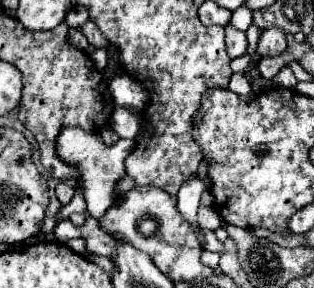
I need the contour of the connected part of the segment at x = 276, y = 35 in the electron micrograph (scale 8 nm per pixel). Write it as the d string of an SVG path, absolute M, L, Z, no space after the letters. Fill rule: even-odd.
M265 29L261 33L259 45L257 45L257 53L261 57L275 57L275 55L281 55L285 49L287 49L285 31L281 31L281 29Z

